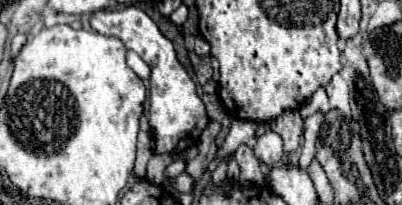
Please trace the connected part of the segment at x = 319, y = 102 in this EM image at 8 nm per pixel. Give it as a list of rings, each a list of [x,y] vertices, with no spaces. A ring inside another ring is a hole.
[[[319,88],[319,90],[301,106],[301,116],[303,116],[303,118],[309,118],[309,116],[315,114],[317,110],[321,110],[321,112],[327,112],[327,110],[329,110],[327,94],[325,94],[323,88]]]

